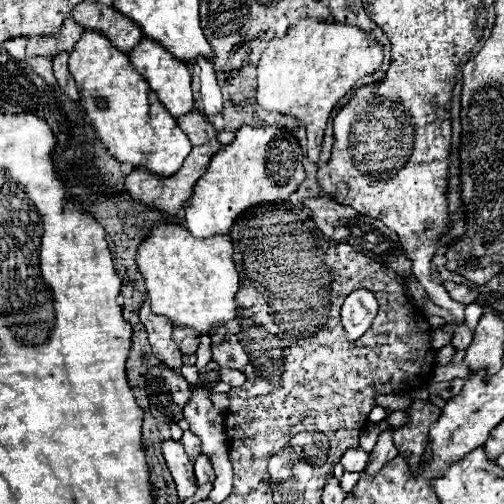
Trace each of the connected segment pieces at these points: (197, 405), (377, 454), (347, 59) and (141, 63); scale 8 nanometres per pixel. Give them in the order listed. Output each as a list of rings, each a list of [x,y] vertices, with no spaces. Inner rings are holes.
[[[199,385],[193,389],[191,401],[185,405],[185,419],[191,425],[191,431],[201,439],[201,453],[209,457],[213,469],[215,469],[215,483],[213,483],[213,491],[209,493],[209,499],[213,503],[217,503],[217,499],[225,499],[231,493],[233,487],[233,471],[231,471],[231,463],[229,463],[229,455],[227,455],[227,435],[225,435],[225,413],[215,409],[211,399],[209,399],[209,389]]]
[[[387,429],[387,431],[381,431],[379,441],[377,441],[373,453],[371,453],[371,461],[367,463],[363,475],[375,475],[377,471],[381,471],[381,467],[383,467],[385,463],[389,463],[393,457],[397,457],[397,453],[399,453],[399,451],[397,451],[395,445],[393,445],[391,431],[389,431],[389,429]]]
[[[313,17],[301,19],[285,37],[273,39],[259,61],[257,103],[265,111],[277,111],[295,117],[307,131],[307,157],[317,163],[323,133],[333,107],[359,81],[379,71],[383,49],[379,43],[351,25],[327,23]]]
[[[147,37],[139,41],[137,49],[133,49],[129,53],[129,61],[131,65],[143,75],[143,79],[149,83],[149,87],[157,93],[159,101],[165,105],[165,109],[169,111],[169,115],[173,119],[179,119],[181,115],[187,115],[193,109],[193,95],[191,95],[191,69],[173,59],[173,55],[169,55],[159,43],[149,41]]]

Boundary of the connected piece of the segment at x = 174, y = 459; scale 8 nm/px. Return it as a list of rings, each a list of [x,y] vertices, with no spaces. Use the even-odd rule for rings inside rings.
[[[165,439],[163,441],[163,455],[165,455],[167,467],[175,479],[179,499],[185,501],[189,497],[193,497],[197,491],[197,483],[195,483],[195,475],[193,475],[193,463],[187,459],[183,445],[177,441]]]

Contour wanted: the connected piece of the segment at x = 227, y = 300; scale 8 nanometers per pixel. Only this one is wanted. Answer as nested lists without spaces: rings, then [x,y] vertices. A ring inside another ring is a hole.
[[[161,221],[141,243],[137,265],[145,277],[151,309],[167,317],[175,327],[203,335],[237,317],[235,295],[239,291],[239,275],[233,263],[229,235],[203,241],[175,223]]]

